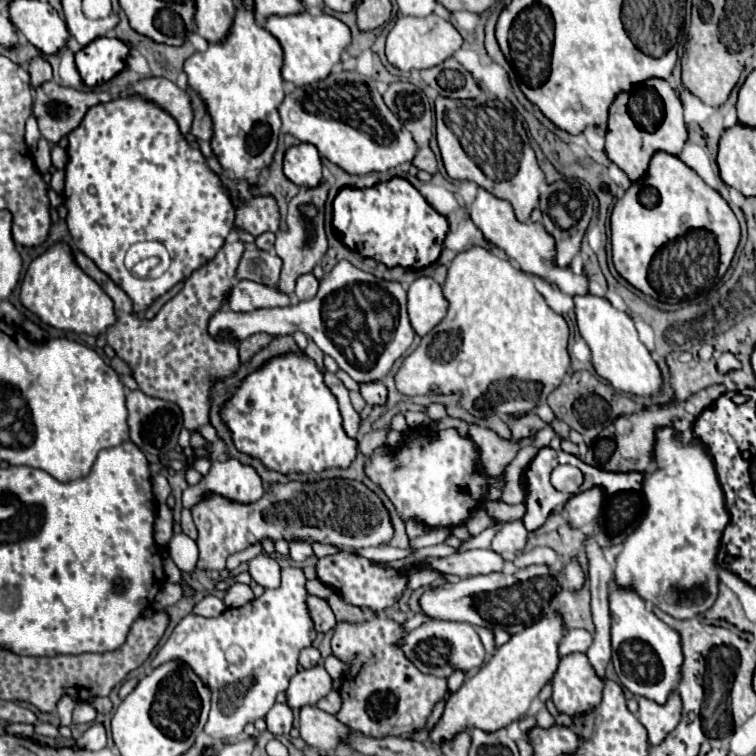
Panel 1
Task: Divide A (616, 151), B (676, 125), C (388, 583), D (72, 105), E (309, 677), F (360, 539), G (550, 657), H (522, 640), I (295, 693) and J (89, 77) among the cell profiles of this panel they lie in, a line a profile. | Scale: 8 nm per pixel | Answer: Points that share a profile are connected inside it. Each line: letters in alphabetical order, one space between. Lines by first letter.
A B
C
D
E I
F
G H
J

